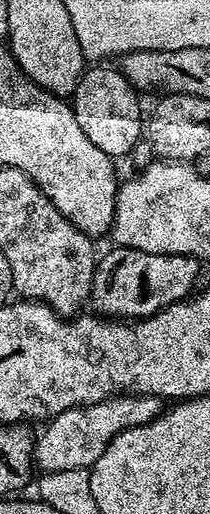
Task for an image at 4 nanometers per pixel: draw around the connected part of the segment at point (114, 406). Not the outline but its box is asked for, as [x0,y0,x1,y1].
[36,394,162,473]

